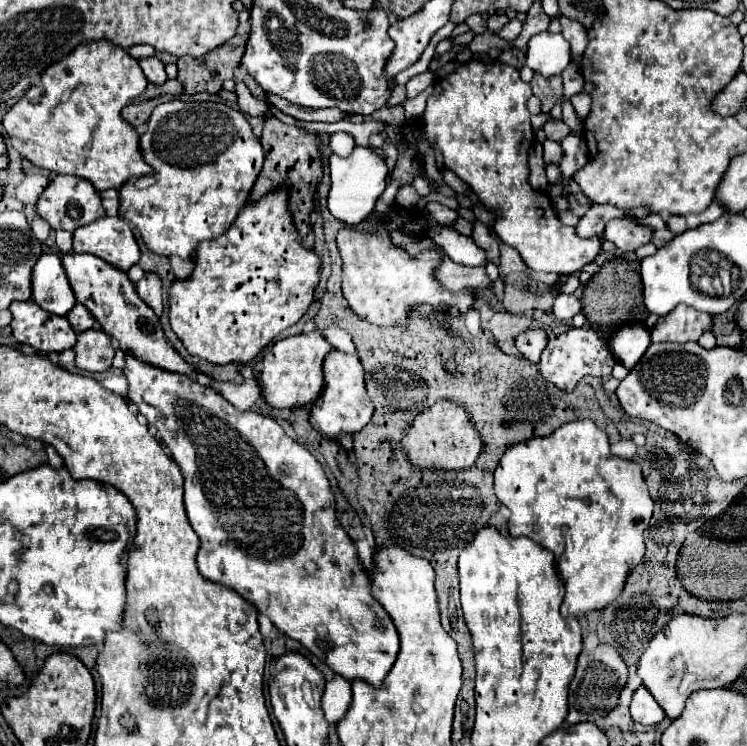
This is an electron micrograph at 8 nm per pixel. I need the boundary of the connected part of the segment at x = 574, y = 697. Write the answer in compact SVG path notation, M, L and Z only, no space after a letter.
M598 645L594 651L582 651L578 657L576 675L570 683L566 725L574 725L582 721L596 721L598 717L606 717L616 707L616 701L620 697L620 691L626 679L628 679L628 667L614 647Z

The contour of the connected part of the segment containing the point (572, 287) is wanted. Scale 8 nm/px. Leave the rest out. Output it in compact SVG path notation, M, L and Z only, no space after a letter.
M568 275L566 281L560 283L560 285L554 285L554 289L556 289L558 293L574 293L574 291L578 289L578 285L580 285L578 277L576 277L576 275Z

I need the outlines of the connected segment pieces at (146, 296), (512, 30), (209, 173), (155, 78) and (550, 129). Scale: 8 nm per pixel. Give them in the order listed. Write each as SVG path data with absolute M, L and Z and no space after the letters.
M146 273L142 281L136 283L140 299L160 317L162 315L162 281L154 273Z
M512 19L512 21L506 23L506 27L502 27L498 31L498 37L508 39L508 41L514 41L518 37L518 33L520 33L520 21L518 19Z
M174 99L174 101L168 101L168 103L158 105L158 107L152 111L150 119L148 119L148 129L146 129L146 133L140 135L140 151L142 151L146 163L152 167L152 175L140 177L140 179L130 179L130 181L126 181L126 183L118 189L120 213L122 213L122 217L126 217L126 219L140 231L140 235L142 235L142 239L144 239L144 243L146 243L146 247L148 247L150 251L154 251L154 253L158 253L158 255L164 255L164 257L178 255L178 257L182 257L182 259L190 259L192 253L194 253L194 249L196 249L196 245L198 245L200 241L216 239L218 235L222 235L222 233L230 227L230 223L236 219L238 211L246 205L248 195L250 195L250 191L252 191L252 187L254 187L254 183L256 183L256 177L258 177L258 173L260 173L260 169L262 169L262 163L264 163L262 145L260 145L260 141L254 137L254 133L252 133L248 121L246 121L246 117L244 117L244 113L238 111L238 109L234 109L234 107L230 107L230 105L226 105L226 103L212 103L212 101L206 101L206 103L188 103L188 101Z
M144 57L144 59L138 59L146 79L154 85L162 85L166 81L166 71L164 71L164 63L158 59L158 57Z
M548 119L544 125L544 131L546 131L546 137L554 139L554 141L562 141L570 133L568 125L564 121L558 121L558 119Z

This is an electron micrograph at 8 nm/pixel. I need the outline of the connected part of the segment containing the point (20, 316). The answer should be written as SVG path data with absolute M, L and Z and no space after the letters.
M34 301L12 303L10 311L10 327L16 341L26 343L40 353L64 351L74 347L76 333L72 331L68 319L44 311Z

